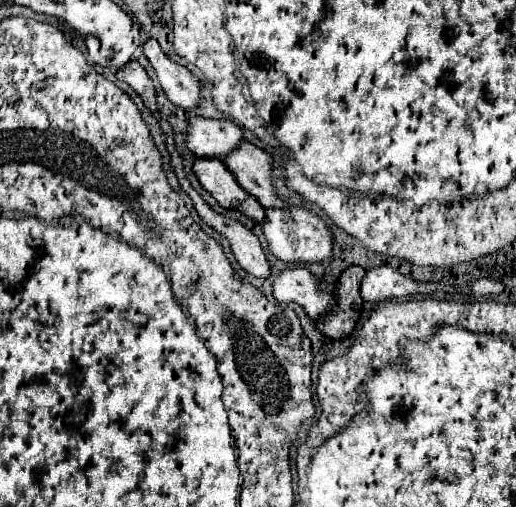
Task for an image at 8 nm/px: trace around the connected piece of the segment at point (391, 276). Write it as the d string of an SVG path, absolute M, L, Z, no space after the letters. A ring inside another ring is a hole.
M378 266L366 272L362 280L362 300L378 304L392 298L406 298L422 292L422 284L390 266Z

